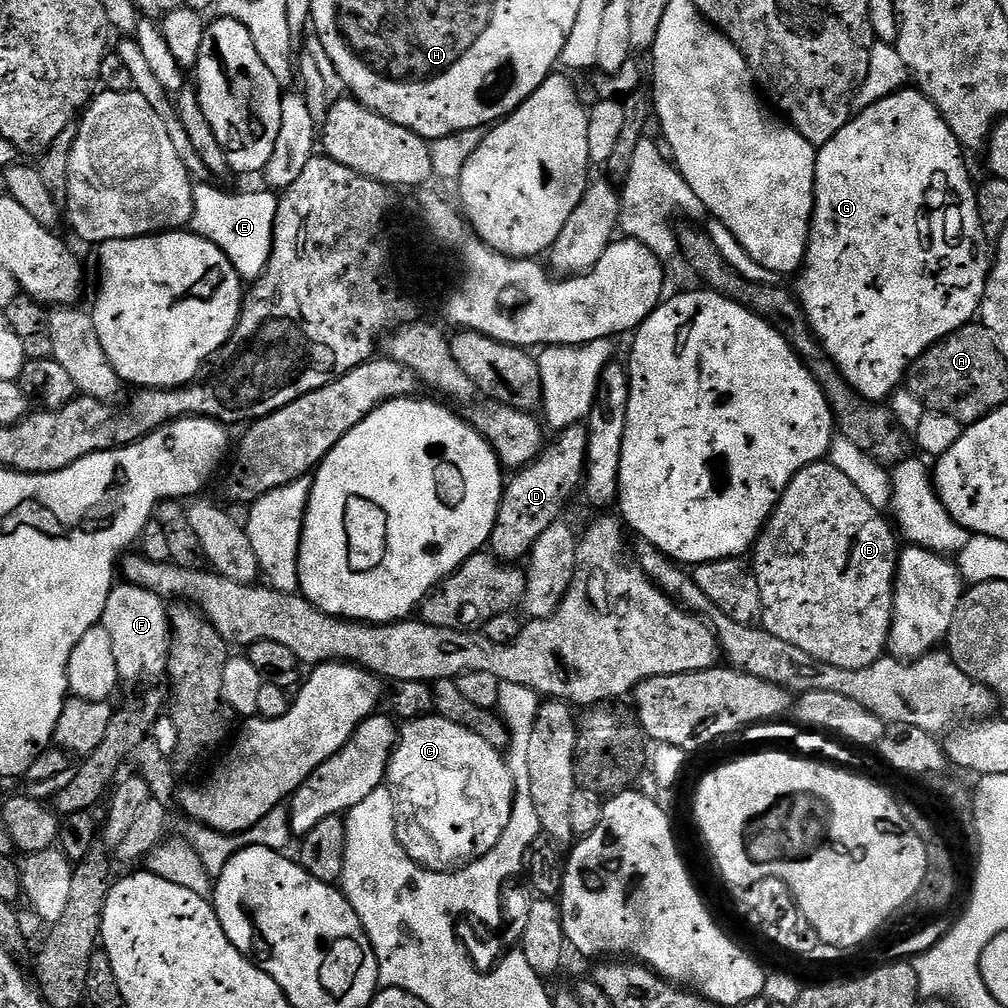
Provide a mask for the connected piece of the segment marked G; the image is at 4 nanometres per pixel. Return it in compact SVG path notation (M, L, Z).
M908 86L890 94L869 108L861 108L853 115L830 142L826 142L816 153L816 201L812 207L812 225L808 231L808 249L804 263L798 273L795 295L804 310L804 317L812 332L820 340L829 360L833 360L838 370L863 400L869 402L887 401L887 396L896 387L905 383L908 367L928 348L933 348L939 340L945 340L952 332L957 332L963 324L971 324L977 319L980 303L986 290L990 271L990 244L984 239L980 229L976 191L968 164L964 161L965 149L960 147L958 138L946 126L942 114L915 87Z

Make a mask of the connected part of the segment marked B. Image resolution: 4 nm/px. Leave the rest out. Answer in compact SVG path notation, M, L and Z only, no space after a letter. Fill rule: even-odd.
M831 462L807 464L801 472L794 474L786 490L781 492L776 508L765 522L760 535L756 537L756 543L750 552L750 557L752 556L750 567L756 573L758 590L762 594L760 620L763 628L770 634L774 634L774 638L782 638L782 642L790 642L790 646L798 646L798 650L806 650L806 654L810 654L810 658L814 658L818 663L842 666L842 670L862 670L881 659L888 648L888 634L892 625L892 591L896 589L898 559L898 547L896 548L898 536L889 517L884 515L881 509L870 506L870 502L866 502L866 497L858 491L858 486L854 486L854 482L850 482L850 478L846 478L846 474L842 474L842 470L835 468Z

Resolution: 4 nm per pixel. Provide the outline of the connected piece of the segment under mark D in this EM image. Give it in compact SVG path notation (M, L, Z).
M578 423L569 428L559 429L555 436L556 441L553 444L551 441L531 464L519 469L513 475L516 477L513 480L511 477L504 485L504 501L500 504L490 541L491 555L503 563L515 565L517 562L523 561L531 552L534 542L538 540L542 530L548 530L552 524L561 519L560 511L563 510L564 503L575 492L577 495L578 489L581 487L584 478L584 463L588 457L587 427L583 423Z

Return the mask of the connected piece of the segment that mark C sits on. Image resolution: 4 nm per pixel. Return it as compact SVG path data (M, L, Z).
M438 715L423 716L417 720L407 721L399 729L396 747L392 750L392 756L388 760L387 787L392 789L394 798L394 818L396 819L396 837L401 846L406 850L408 857L416 864L430 869L432 872L446 872L457 866L467 865L473 860L480 859L502 838L506 826L510 826L512 808L516 804L516 782L512 778L512 771L508 769L507 759L502 755L501 749L490 746L486 738L466 730L466 726L458 726L446 718Z

